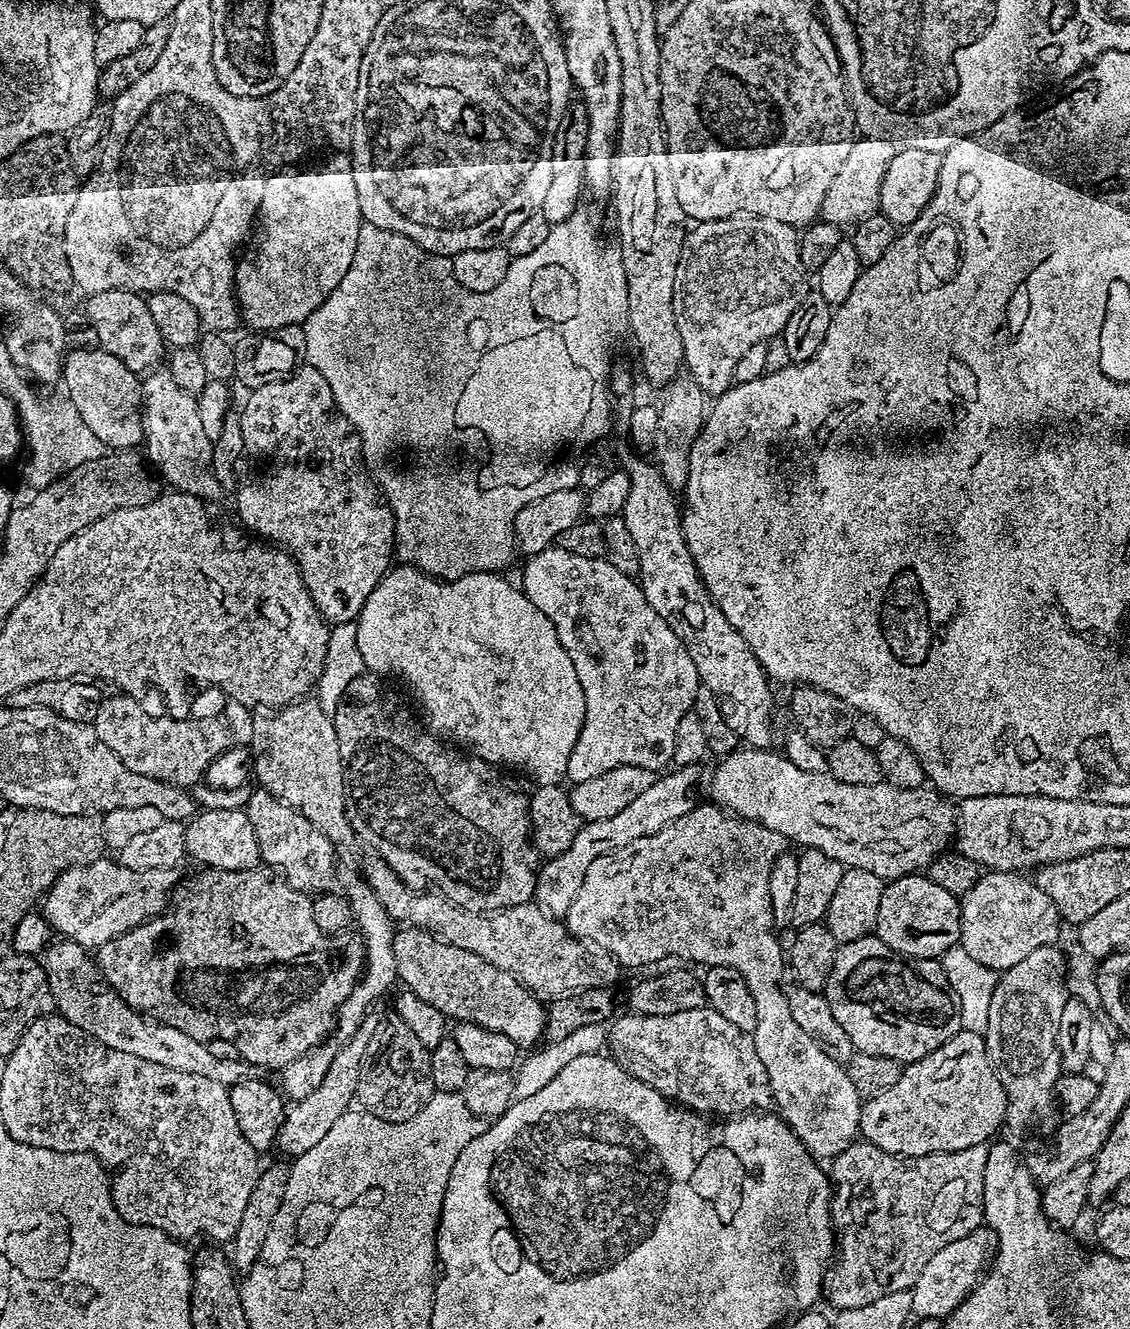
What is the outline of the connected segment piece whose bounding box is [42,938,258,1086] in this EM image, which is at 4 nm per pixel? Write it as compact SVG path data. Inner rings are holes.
M67 938L53 939L42 956L45 972L48 974L48 989L54 1008L65 1020L86 1030L98 1042L110 1046L110 1050L122 1050L122 1054L134 1054L134 1058L146 1058L146 1062L158 1062L158 1066L170 1066L170 1070L186 1070L187 1073L202 1074L214 1078L214 1082L225 1086L237 1084L240 1080L255 1077L257 1065L248 1060L218 1058L210 1054L207 1043L190 1038L178 1026L170 1026L161 1020L139 1012L124 1001L108 985L100 965L78 942Z

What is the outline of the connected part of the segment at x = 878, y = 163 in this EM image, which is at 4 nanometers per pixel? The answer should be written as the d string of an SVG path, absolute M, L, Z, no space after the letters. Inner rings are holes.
M869 136L853 140L852 149L846 158L846 163L842 165L842 170L838 170L838 175L834 177L834 182L830 182L830 190L826 190L826 198L822 198L819 219L841 226L847 226L847 224L855 226L866 218L877 215L880 211L882 180L886 178L886 170L889 169L890 162L897 151L897 145L891 140L885 140L883 136Z

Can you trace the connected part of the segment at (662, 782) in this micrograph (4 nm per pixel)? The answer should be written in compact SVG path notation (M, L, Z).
M672 771L664 774L669 776L661 775L648 790L611 818L602 818L602 822L581 823L574 842L570 842L570 850L545 859L539 865L535 899L541 908L552 914L567 914L570 906L574 906L574 898L578 898L578 890L586 879L586 870L590 870L596 859L622 846L630 846L630 842L638 842L638 838L658 834L662 826L678 822L682 814L690 814L694 807L692 780L684 773L687 771Z

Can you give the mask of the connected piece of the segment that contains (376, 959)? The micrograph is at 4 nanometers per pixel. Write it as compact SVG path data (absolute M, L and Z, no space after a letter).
M343 857L340 866L338 874L341 878L342 892L348 897L352 907L352 919L355 927L358 929L359 935L364 938L364 972L360 975L360 980L354 986L354 990L350 990L346 1002L342 1002L340 1012L336 1016L335 1031L341 1032L341 1037L347 1038L354 1035L364 1017L373 1011L372 1004L378 1003L383 998L388 987L394 982L397 983L398 977L394 958L396 932L392 915L388 913L386 906L382 906L382 902L378 900L378 894L364 879L361 869L357 867L358 864L355 864L350 858L344 859Z

